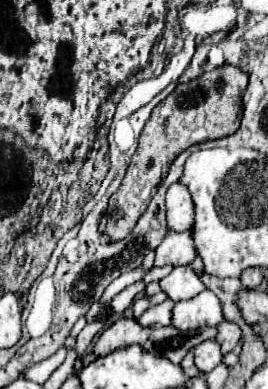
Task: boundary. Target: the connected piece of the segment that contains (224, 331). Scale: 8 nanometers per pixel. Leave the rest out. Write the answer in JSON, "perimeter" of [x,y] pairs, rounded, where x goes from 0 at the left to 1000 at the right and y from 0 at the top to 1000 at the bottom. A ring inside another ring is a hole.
{"perimeter":[[[821,830],[821,841],[813,841],[813,861],[806,861],[806,877],[813,877],[813,887],[828,892],[828,913],[843,913],[843,907],[858,907],[873,892],[881,892],[881,882],[896,877],[896,841],[881,841],[881,830]]]}

